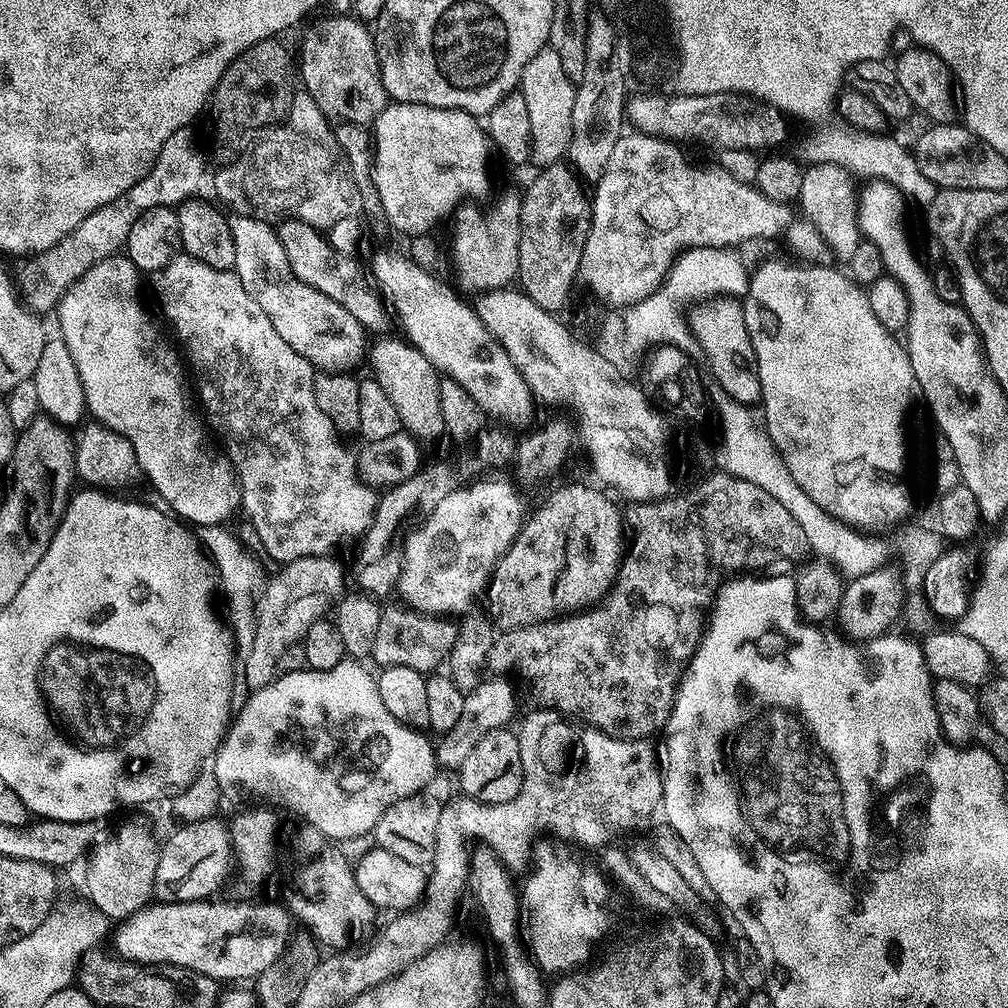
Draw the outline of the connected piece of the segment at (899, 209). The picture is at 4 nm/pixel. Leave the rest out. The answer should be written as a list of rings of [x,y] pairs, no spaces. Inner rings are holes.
[[[869,179],[864,189],[859,189],[856,206],[856,222],[860,225],[860,235],[878,249],[884,263],[884,271],[895,283],[904,290],[904,297],[908,299],[908,340],[906,347],[908,356],[928,356],[932,364],[924,368],[924,372],[944,372],[948,376],[948,384],[956,384],[956,388],[964,388],[968,392],[968,384],[976,388],[980,380],[984,380],[984,373],[988,371],[986,364],[980,368],[982,355],[982,341],[980,333],[972,325],[972,320],[959,303],[947,304],[936,293],[932,280],[926,269],[920,265],[912,244],[908,241],[908,232],[904,229],[904,204],[906,197],[888,181]]]

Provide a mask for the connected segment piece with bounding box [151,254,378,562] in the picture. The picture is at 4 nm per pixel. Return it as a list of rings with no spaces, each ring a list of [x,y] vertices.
[[[177,254],[161,272],[155,273],[151,280],[152,288],[156,291],[156,300],[160,303],[165,318],[172,323],[177,338],[180,339],[179,347],[182,349],[187,363],[190,368],[190,363],[192,363],[193,370],[208,383],[209,390],[216,395],[210,397],[204,404],[205,410],[209,412],[207,423],[209,425],[212,423],[220,431],[221,438],[224,439],[225,449],[223,448],[223,451],[226,453],[228,461],[232,463],[232,469],[235,470],[236,479],[240,485],[242,512],[252,519],[252,528],[256,531],[256,536],[260,539],[265,554],[272,560],[280,560],[279,562],[296,560],[300,556],[327,556],[333,551],[331,548],[338,547],[343,540],[348,540],[351,536],[363,537],[372,524],[378,496],[377,493],[372,493],[375,491],[358,475],[358,460],[356,464],[351,450],[340,445],[336,427],[332,425],[330,418],[326,418],[326,414],[322,414],[322,410],[314,398],[312,361],[302,358],[302,354],[298,354],[289,344],[282,342],[282,334],[278,334],[278,330],[274,330],[274,322],[264,313],[264,308],[258,306],[258,302],[254,302],[254,298],[250,298],[248,288],[244,281],[236,277],[235,271],[214,270],[214,266],[206,266],[206,262],[198,262],[198,258],[187,254]]]

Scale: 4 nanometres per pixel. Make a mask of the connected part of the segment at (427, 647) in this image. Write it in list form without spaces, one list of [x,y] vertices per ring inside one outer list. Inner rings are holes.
[[[407,606],[400,608],[385,607],[380,613],[378,630],[374,637],[371,663],[380,664],[381,669],[390,666],[410,666],[410,670],[428,674],[433,671],[432,664],[441,663],[440,658],[440,635],[444,632],[443,651],[448,653],[454,649],[457,633],[457,625],[451,619],[425,616],[423,613],[414,612]]]

